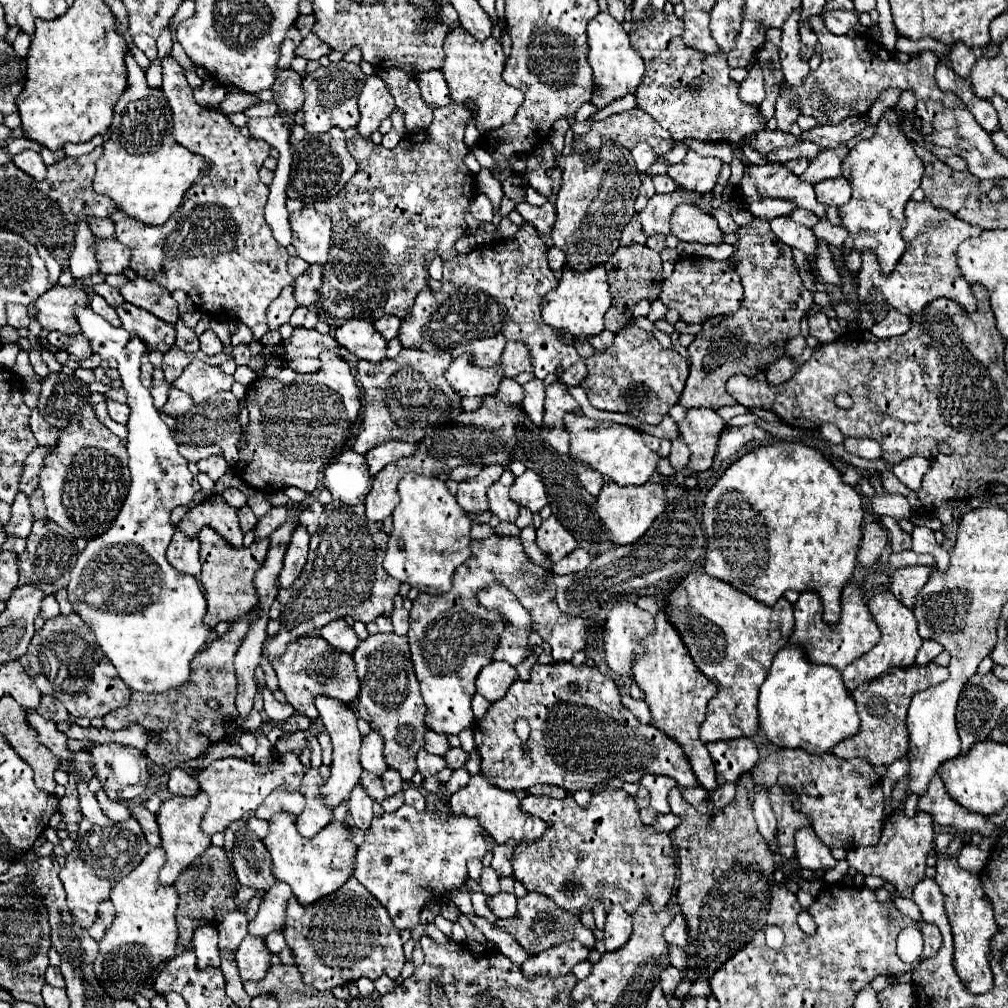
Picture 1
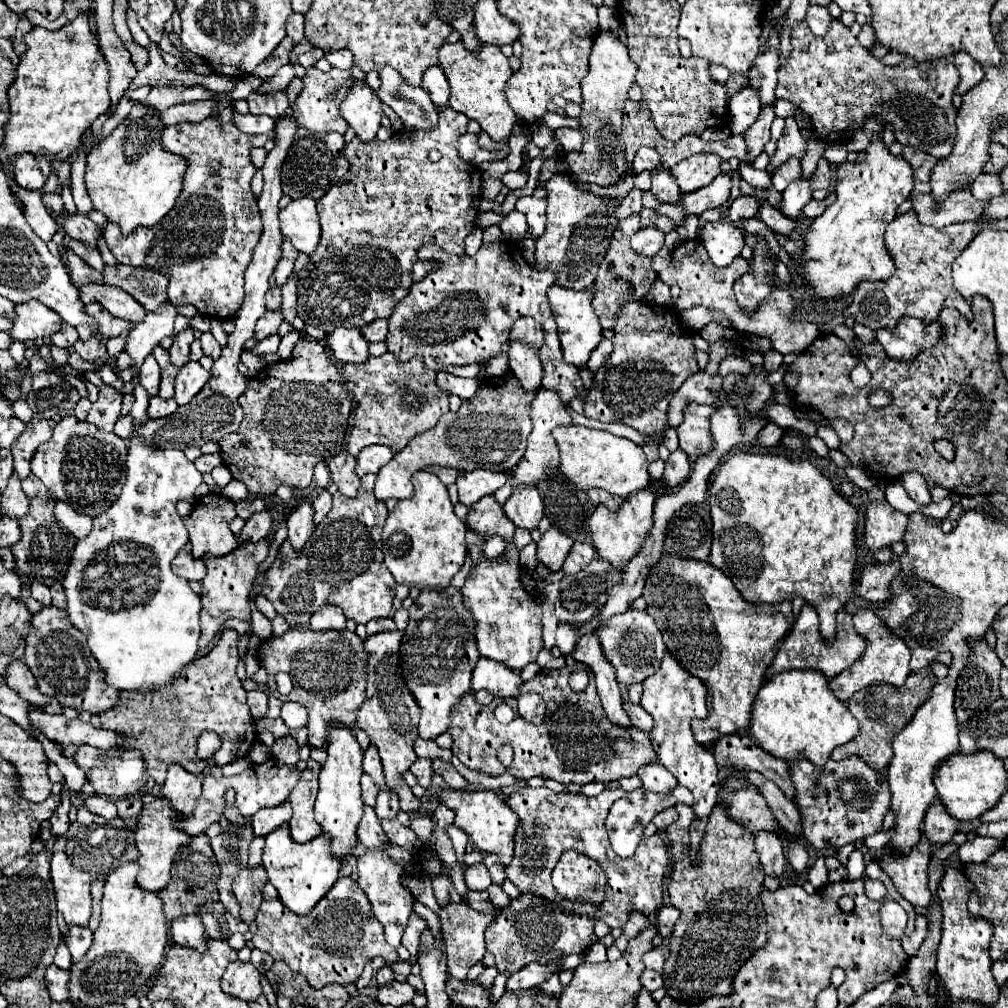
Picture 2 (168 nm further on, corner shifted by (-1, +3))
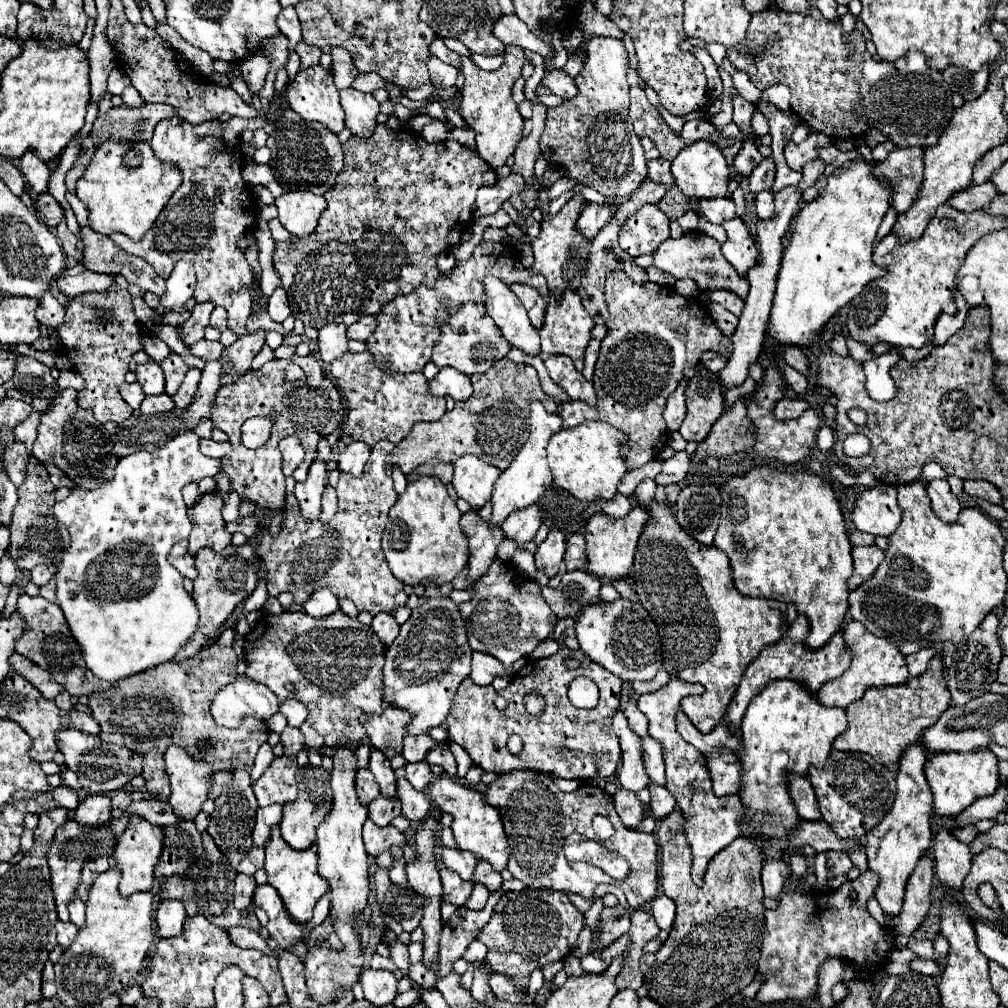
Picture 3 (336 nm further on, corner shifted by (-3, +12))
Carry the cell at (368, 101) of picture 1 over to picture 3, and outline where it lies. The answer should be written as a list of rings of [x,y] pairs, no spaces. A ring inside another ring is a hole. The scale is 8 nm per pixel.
[[[345,88],[339,92],[339,96],[345,110],[345,126],[351,130],[351,134],[367,140],[377,126],[375,116],[379,112],[379,102],[371,94],[363,94],[355,88]]]

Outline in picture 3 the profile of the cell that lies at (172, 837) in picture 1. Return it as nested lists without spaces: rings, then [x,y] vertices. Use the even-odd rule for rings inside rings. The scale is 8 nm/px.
[[[139,816],[129,818],[125,832],[117,838],[117,844],[113,848],[113,860],[117,870],[121,872],[121,882],[119,882],[121,896],[131,896],[135,892],[153,888],[153,870],[161,856],[161,840],[163,840],[163,830],[159,826],[149,824]]]

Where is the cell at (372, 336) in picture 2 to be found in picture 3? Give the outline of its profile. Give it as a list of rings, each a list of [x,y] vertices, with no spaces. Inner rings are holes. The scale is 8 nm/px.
[[[363,316],[355,324],[347,326],[347,338],[349,340],[367,340],[369,332],[373,332],[375,316]]]

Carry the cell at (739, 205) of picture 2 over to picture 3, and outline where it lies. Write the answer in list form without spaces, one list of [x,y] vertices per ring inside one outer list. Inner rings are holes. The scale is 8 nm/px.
[[[731,198],[717,200],[697,200],[697,216],[705,218],[711,224],[723,224],[735,216],[735,204]]]

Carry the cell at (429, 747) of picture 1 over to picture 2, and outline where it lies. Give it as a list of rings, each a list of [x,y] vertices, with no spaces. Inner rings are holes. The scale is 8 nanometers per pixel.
[[[417,737],[415,741],[415,753],[417,757],[429,757],[429,759],[437,759],[437,757],[451,759],[453,757],[449,749],[441,749],[433,739],[421,739],[421,737]]]

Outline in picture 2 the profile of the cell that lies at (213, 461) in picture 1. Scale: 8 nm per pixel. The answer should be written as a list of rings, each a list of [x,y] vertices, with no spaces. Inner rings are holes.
[[[215,453],[215,455],[201,455],[199,459],[195,459],[195,467],[201,471],[201,473],[211,473],[213,467],[221,465],[221,455]]]

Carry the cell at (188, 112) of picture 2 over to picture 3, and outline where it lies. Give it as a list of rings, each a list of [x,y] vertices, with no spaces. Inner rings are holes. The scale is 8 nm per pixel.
[[[121,104],[117,108],[109,108],[105,114],[97,114],[89,136],[93,138],[95,146],[103,144],[105,140],[149,142],[157,122],[173,114],[175,112],[169,108],[169,104],[143,104],[139,108]]]

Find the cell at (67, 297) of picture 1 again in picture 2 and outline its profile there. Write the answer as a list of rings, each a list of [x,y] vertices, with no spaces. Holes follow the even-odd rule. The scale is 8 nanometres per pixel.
[[[31,299],[29,303],[21,303],[15,307],[15,321],[13,329],[9,331],[15,341],[33,341],[37,337],[51,337],[63,327],[63,319],[59,313],[53,313],[49,307]]]

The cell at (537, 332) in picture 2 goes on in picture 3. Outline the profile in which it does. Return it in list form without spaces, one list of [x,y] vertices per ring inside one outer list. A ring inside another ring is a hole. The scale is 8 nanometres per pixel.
[[[513,284],[511,290],[517,294],[517,298],[523,302],[527,314],[529,314],[529,320],[535,328],[541,328],[541,320],[545,316],[545,308],[547,308],[547,300],[531,286],[525,286],[525,284]]]

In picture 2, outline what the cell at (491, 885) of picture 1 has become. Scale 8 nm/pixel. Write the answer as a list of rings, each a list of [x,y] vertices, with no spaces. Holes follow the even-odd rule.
[[[475,863],[465,871],[465,883],[473,891],[487,891],[491,885],[489,869],[483,863]]]

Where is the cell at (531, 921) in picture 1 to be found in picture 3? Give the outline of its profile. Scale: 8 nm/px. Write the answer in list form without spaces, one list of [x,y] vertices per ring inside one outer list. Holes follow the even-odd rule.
[[[525,888],[521,892],[507,892],[501,896],[487,928],[477,934],[477,940],[487,946],[489,952],[485,962],[493,968],[493,972],[509,976],[517,992],[527,992],[531,972],[549,962],[563,960],[573,950],[581,928],[583,916],[563,892]]]

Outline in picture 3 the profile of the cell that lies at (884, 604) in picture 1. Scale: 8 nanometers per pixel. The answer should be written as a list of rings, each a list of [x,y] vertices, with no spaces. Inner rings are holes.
[[[851,620],[845,630],[843,630],[843,638],[845,638],[845,646],[851,650],[851,666],[849,670],[839,676],[837,680],[831,680],[829,684],[823,684],[821,690],[817,692],[817,700],[823,706],[835,706],[835,708],[847,708],[851,702],[857,702],[859,698],[863,698],[867,688],[881,688],[881,686],[897,686],[897,684],[905,684],[909,678],[909,672],[905,668],[905,658],[899,652],[899,648],[883,638],[873,636],[871,632],[865,632],[865,628],[861,628],[861,624],[857,624],[855,620]]]

